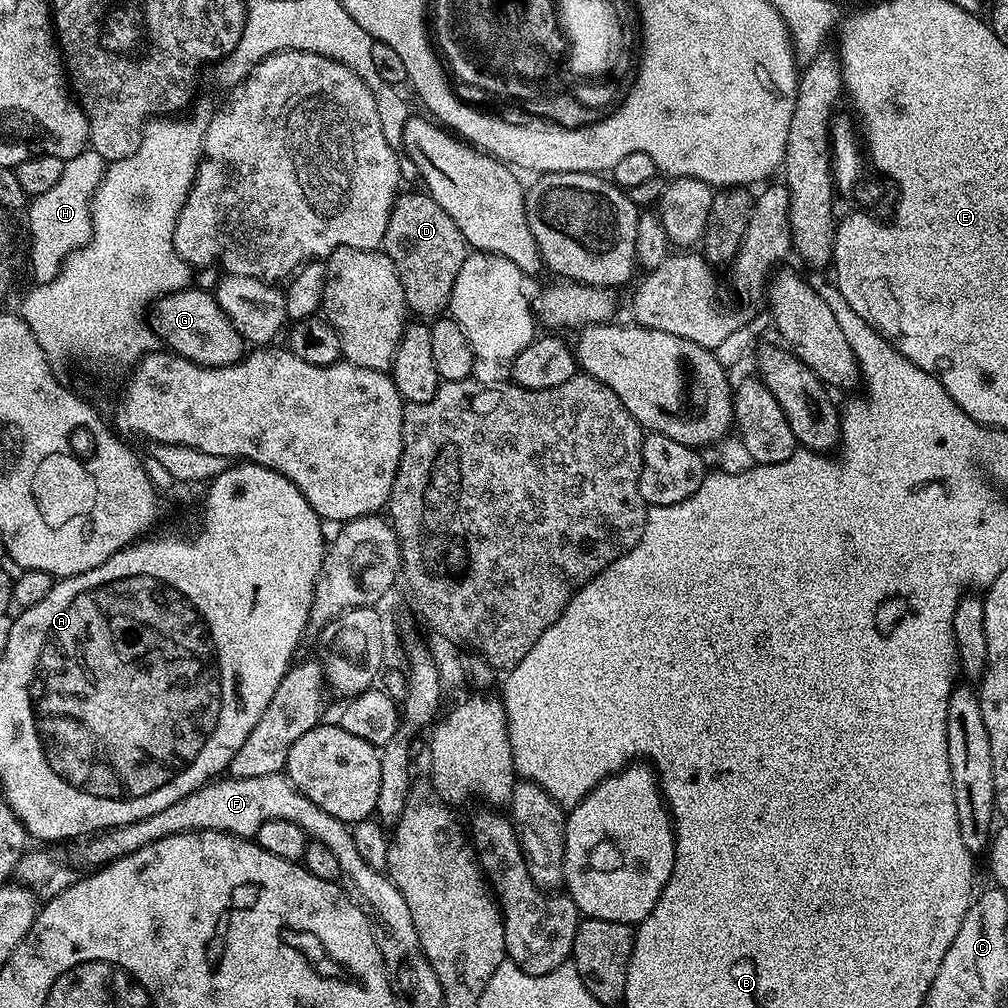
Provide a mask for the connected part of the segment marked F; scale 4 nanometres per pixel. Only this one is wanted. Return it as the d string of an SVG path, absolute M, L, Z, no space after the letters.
M275 772L262 774L262 778L224 779L217 778L205 784L197 792L191 792L186 798L174 802L174 806L166 806L166 810L158 814L144 816L141 820L124 824L120 828L107 829L103 834L89 839L89 844L80 852L81 862L92 864L90 866L103 866L142 850L142 846L150 846L162 838L183 832L229 832L231 836L252 838L264 822L292 820L302 826L308 837L321 840L337 855L341 873L346 880L348 876L348 895L360 905L374 925L378 950L382 954L384 965L394 977L395 983L404 984L404 992L411 994L414 990L414 982L410 980L411 964L420 952L420 943L418 930L414 930L410 906L406 906L406 898L402 898L398 886L394 886L388 875L372 869L363 861L355 845L353 829L345 821L334 818L334 814L326 814L322 806L306 798L306 794L293 786L287 775Z

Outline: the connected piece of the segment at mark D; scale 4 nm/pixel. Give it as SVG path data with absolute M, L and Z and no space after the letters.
M401 193L393 204L390 222L387 223L386 234L384 235L383 249L388 257L394 262L395 272L399 281L402 282L405 305L424 316L432 318L447 309L451 301L454 278L457 277L458 270L461 269L462 262L468 255L468 245L464 235L458 228L446 210L438 206L427 193L406 194Z

